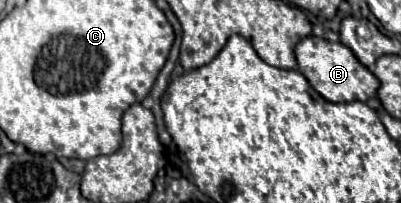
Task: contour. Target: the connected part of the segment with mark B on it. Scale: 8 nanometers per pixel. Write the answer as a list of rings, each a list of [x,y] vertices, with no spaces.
[[[307,36],[297,44],[295,58],[299,64],[299,72],[329,102],[353,102],[353,100],[367,102],[379,90],[379,80],[341,42],[329,42],[325,38]]]

